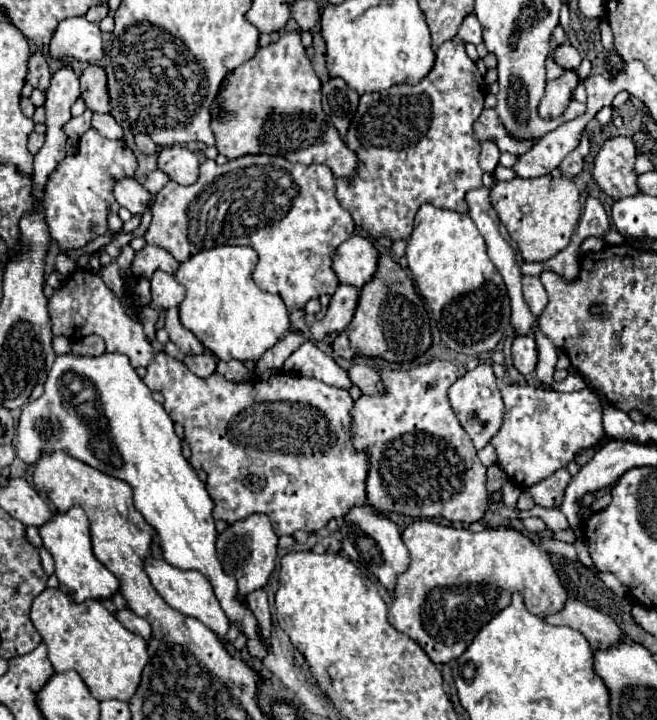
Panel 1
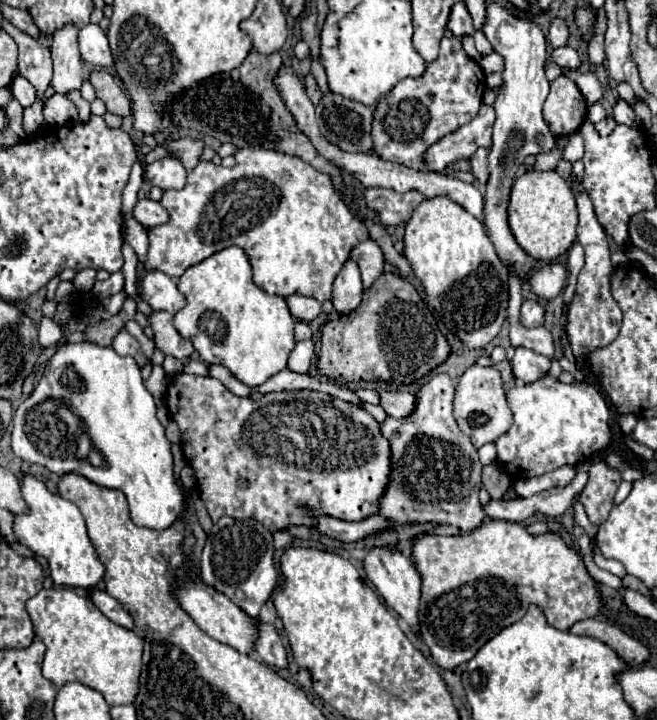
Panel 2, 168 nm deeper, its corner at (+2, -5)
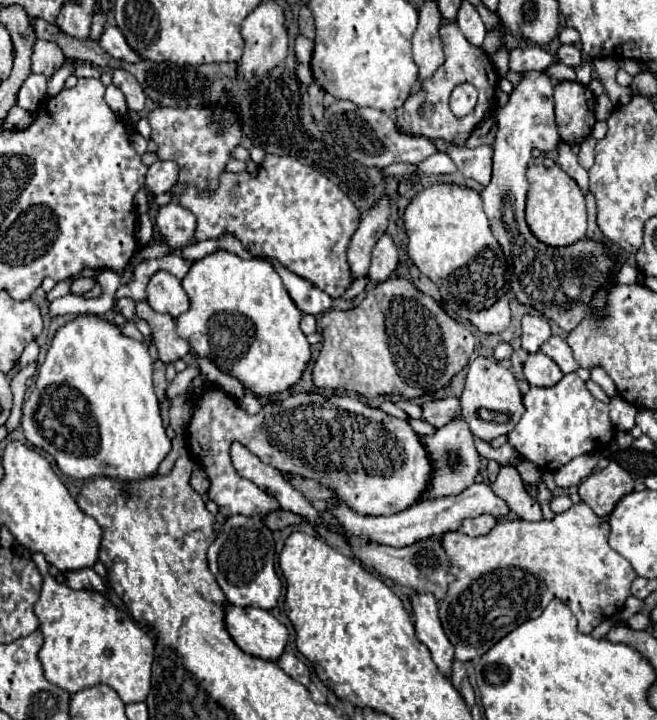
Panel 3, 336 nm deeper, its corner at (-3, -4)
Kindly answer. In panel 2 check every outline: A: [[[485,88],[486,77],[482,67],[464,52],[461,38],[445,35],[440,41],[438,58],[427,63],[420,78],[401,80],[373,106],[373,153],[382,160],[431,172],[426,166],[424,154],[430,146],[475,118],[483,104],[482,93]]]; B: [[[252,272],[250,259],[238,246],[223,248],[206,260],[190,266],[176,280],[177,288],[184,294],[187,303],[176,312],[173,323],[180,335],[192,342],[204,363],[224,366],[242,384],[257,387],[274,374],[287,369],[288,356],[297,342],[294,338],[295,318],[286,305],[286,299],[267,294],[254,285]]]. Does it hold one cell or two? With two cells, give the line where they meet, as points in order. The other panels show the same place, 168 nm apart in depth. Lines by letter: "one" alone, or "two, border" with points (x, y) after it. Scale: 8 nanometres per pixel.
A: one
B: one

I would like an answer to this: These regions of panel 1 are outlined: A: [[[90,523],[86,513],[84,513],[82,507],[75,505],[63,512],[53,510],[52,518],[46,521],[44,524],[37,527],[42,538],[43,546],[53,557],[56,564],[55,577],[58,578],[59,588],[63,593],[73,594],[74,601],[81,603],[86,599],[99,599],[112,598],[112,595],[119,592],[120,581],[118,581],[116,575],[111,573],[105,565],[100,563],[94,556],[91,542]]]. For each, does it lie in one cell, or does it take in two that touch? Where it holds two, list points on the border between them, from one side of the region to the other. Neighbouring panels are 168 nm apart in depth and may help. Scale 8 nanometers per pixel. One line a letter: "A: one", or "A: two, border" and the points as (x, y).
A: one

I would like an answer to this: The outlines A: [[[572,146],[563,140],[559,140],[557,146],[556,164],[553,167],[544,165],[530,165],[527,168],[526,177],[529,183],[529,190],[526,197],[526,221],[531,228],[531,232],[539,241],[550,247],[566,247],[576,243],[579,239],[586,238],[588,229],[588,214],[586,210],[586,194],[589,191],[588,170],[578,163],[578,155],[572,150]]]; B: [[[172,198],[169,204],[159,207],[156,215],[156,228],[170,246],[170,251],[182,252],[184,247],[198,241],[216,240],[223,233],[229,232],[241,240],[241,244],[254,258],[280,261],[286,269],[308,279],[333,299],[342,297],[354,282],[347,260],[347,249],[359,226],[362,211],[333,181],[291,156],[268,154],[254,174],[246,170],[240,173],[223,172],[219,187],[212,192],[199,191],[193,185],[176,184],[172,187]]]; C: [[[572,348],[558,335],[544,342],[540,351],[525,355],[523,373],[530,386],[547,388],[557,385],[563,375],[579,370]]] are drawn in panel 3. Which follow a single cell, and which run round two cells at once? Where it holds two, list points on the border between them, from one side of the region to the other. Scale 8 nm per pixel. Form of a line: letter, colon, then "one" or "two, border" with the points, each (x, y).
A: two, border (556, 163), (574, 180), (576, 185), (585, 194)
B: two, border (173, 199), (187, 208), (196, 218), (194, 235), (198, 240)
C: two, border (540, 351), (542, 350), (564, 374)

